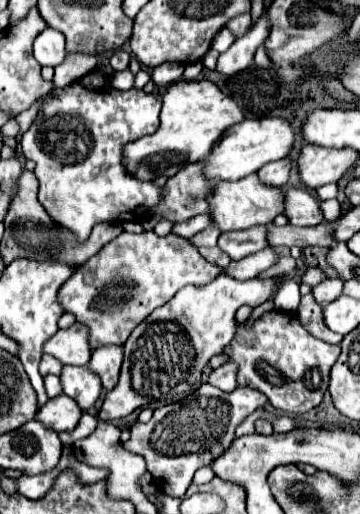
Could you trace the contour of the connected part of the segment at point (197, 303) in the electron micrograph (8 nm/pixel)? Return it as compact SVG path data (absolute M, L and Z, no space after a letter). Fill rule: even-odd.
M218 274L210 284L196 288L182 288L170 302L154 310L140 326L134 328L124 344L124 362L120 370L118 386L106 394L100 418L106 422L120 420L132 414L136 408L158 408L184 392L194 392L200 386L200 374L206 362L220 354L236 332L236 310L244 304L260 306L276 290L276 280L236 280L228 274ZM190 346L194 348L194 360L190 362Z

